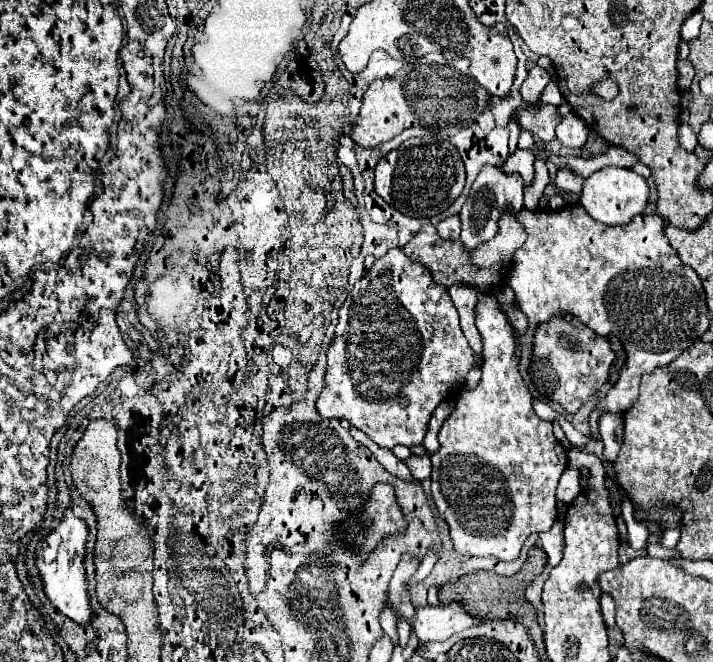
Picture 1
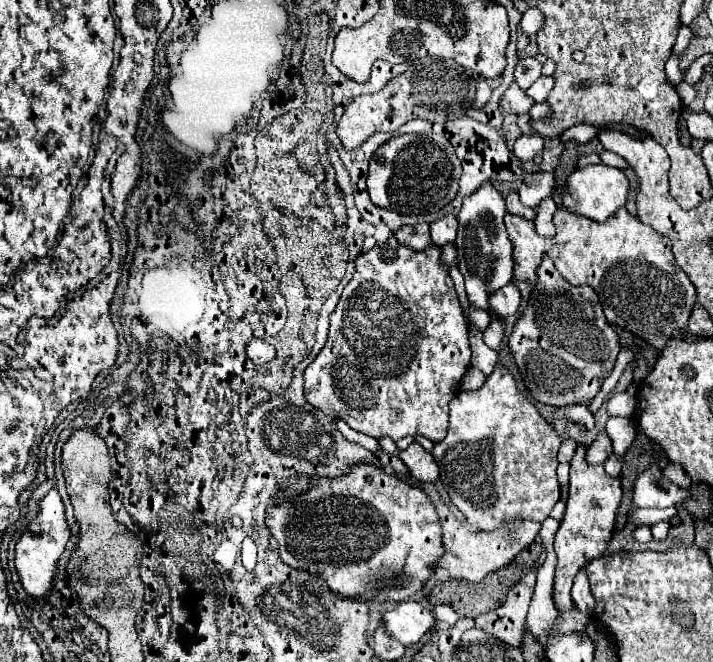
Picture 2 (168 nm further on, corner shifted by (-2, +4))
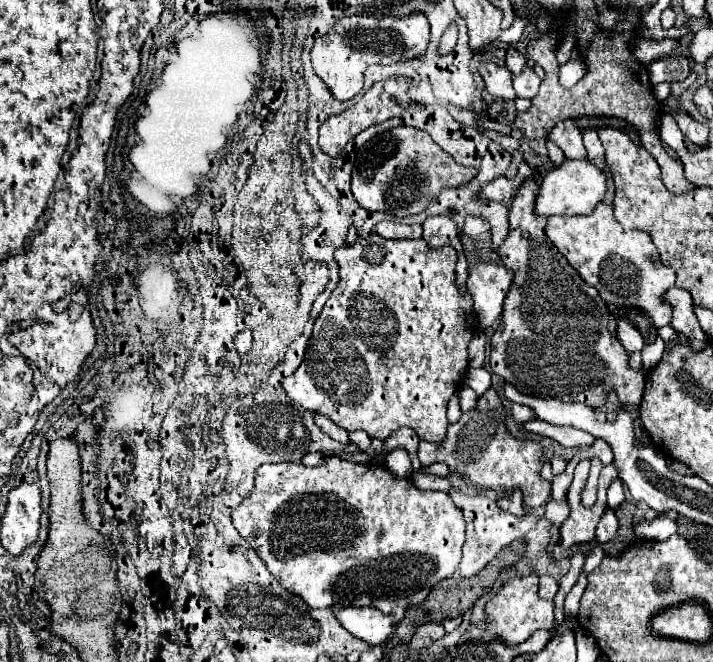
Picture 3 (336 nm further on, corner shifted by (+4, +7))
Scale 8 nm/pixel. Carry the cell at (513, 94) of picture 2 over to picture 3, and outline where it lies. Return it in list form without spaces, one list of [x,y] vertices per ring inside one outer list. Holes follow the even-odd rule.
[[[484,60],[478,66],[478,72],[484,78],[486,90],[492,98],[500,98],[504,102],[516,98],[516,94],[512,90],[512,74],[510,74],[508,68],[502,68],[492,60]]]

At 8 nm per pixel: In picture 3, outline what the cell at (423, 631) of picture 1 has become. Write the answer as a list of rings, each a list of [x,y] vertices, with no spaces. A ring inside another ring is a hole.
[[[334,608],[334,614],[342,628],[370,646],[384,642],[394,632],[392,616],[384,616],[372,608]]]

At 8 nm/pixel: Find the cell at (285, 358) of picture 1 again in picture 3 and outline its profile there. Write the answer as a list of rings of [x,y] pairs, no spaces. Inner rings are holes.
[[[244,330],[244,332],[238,332],[234,336],[234,346],[238,350],[238,354],[246,354],[252,346],[252,332],[250,330]]]

